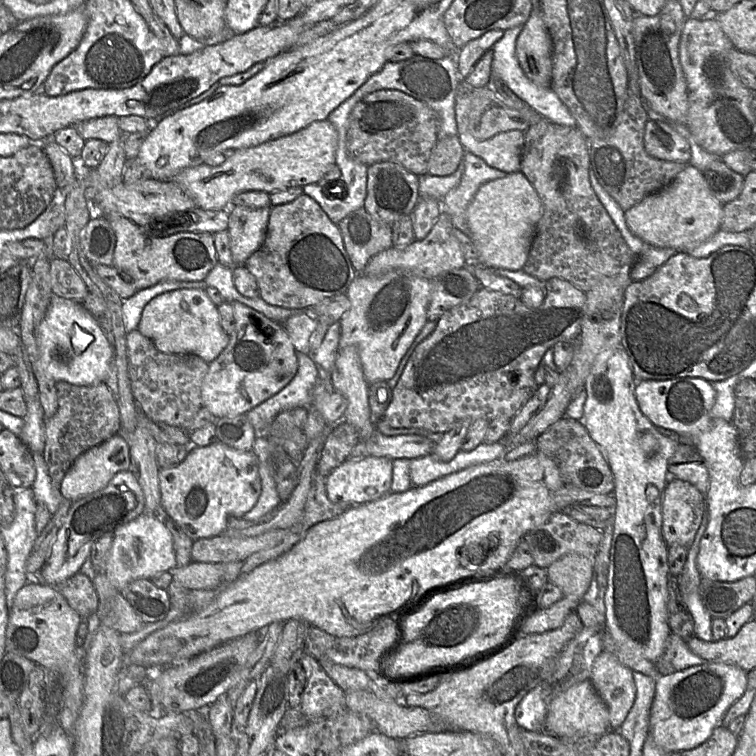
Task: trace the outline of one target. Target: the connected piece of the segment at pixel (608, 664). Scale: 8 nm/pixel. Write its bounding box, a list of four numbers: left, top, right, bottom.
[589,650,635,730]

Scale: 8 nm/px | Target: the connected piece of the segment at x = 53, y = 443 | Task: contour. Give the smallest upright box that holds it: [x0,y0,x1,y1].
[44,381,121,488]

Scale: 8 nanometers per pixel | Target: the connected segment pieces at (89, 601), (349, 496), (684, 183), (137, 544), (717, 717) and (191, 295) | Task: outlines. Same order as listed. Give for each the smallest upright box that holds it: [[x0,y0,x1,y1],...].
[[57,571,97,619],[326,456,393,505],[625,164,723,252],[104,511,177,591],[649,662,747,753],[138,289,229,364]]

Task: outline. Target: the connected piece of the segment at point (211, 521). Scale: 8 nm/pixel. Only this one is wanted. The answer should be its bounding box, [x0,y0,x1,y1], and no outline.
[159,440,261,540]

